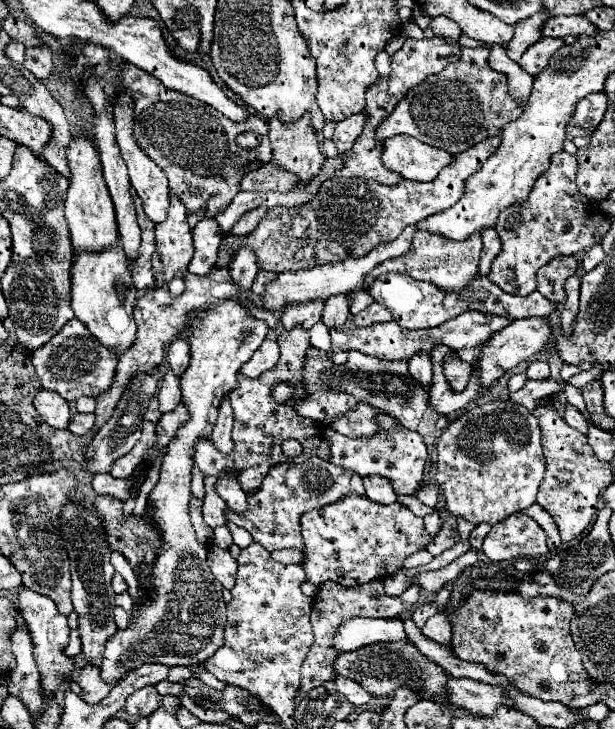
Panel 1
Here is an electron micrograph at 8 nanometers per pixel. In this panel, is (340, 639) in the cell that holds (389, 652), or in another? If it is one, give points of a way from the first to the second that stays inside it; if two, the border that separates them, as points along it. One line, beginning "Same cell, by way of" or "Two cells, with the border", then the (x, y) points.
Two cells, with the border (342, 653), (355, 651), (356, 649), (367, 647), (368, 645), (375, 645), (376, 643), (397, 643), (400, 641), (409, 642)

